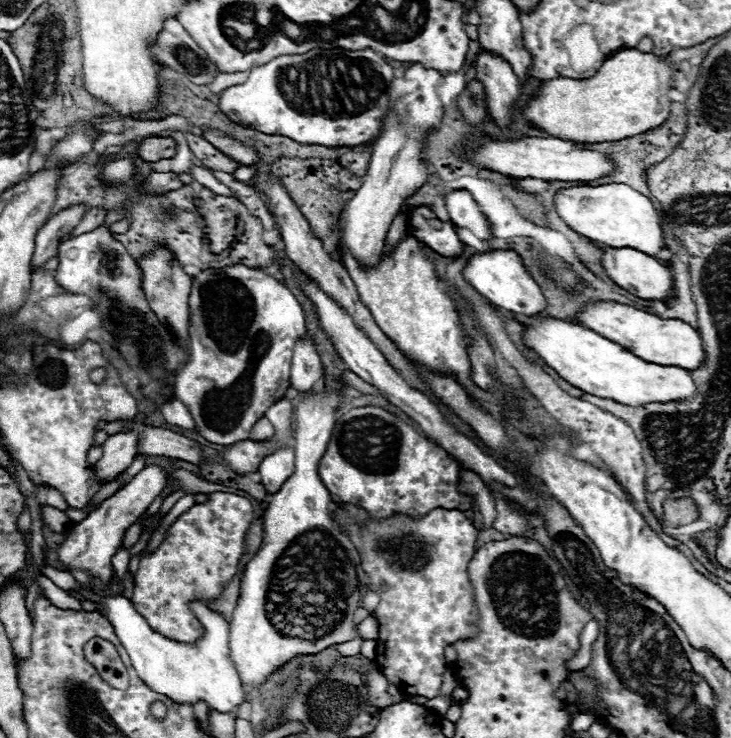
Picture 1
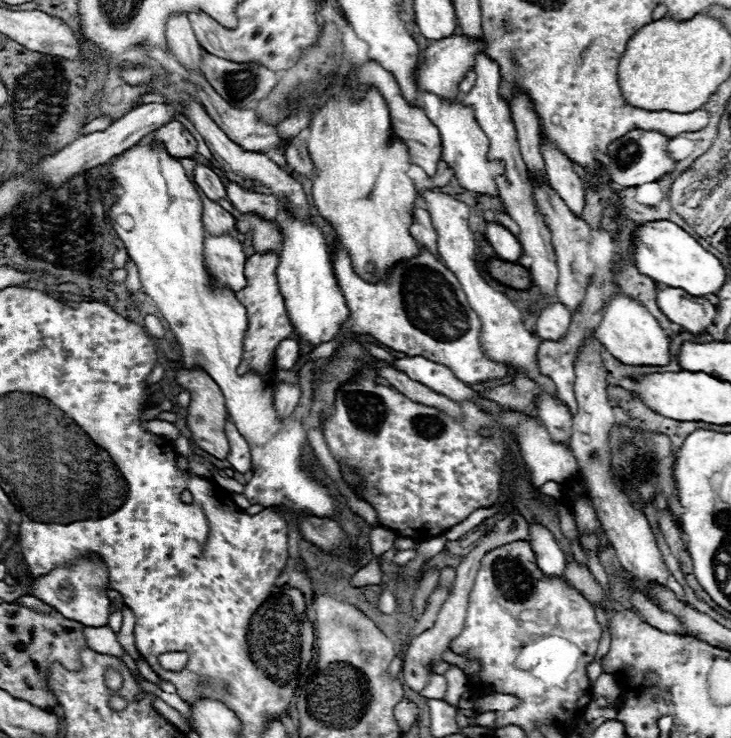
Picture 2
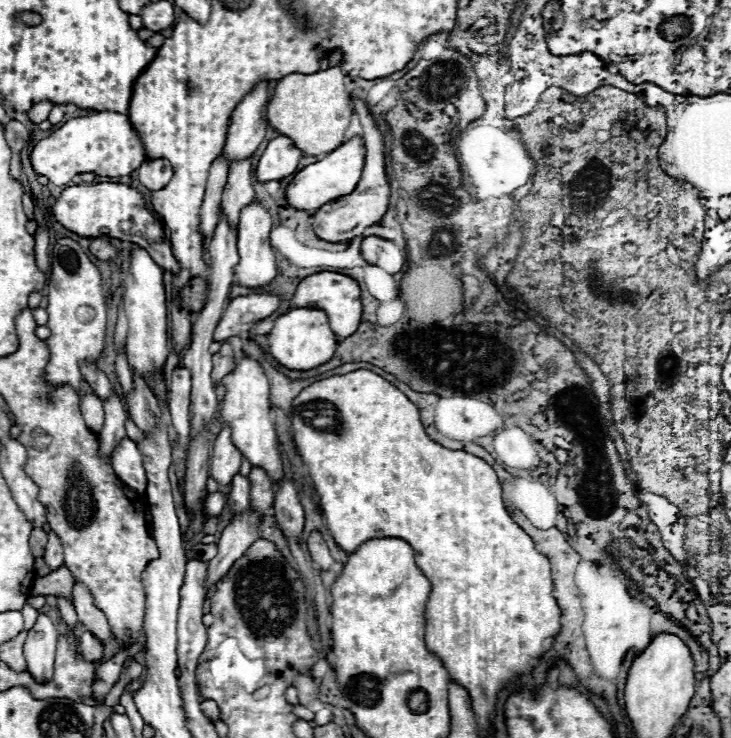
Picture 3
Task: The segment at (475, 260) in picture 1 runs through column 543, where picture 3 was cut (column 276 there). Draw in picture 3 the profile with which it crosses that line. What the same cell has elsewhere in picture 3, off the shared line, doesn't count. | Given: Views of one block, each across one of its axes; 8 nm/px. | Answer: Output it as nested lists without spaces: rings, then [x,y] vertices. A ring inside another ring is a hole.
[[[264,290],[230,300],[224,316],[214,330],[214,340],[224,342],[230,336],[240,336],[242,332],[248,332],[254,322],[274,314],[280,308],[280,302],[280,296]]]

